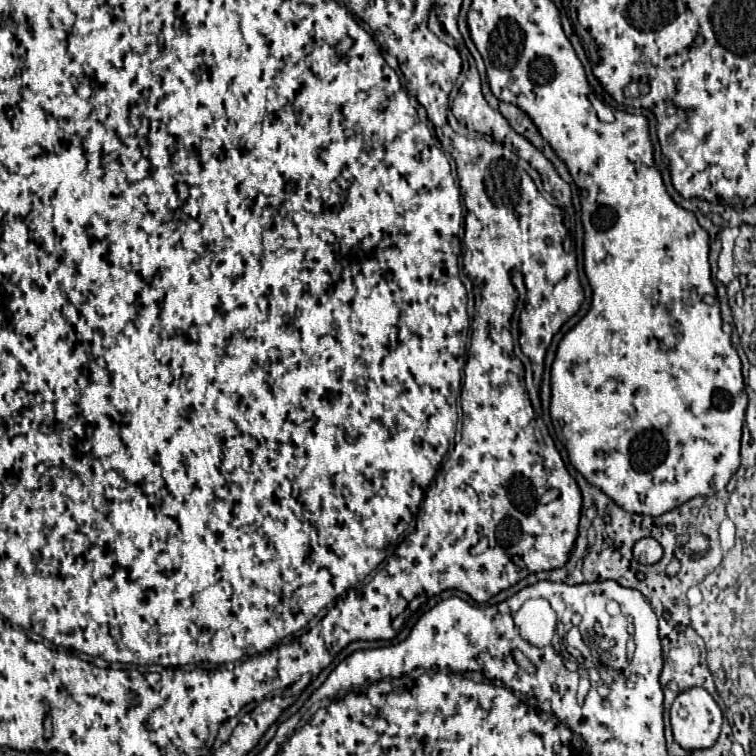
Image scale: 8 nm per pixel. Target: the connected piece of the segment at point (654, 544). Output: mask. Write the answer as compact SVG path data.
M645 537L645 539L639 539L633 547L633 555L639 563L643 565L651 565L651 563L657 563L663 555L663 549L661 549L661 543L653 537Z

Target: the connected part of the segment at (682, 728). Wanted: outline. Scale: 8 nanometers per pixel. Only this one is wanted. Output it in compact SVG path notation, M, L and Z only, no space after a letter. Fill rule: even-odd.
M691 687L679 693L671 705L675 741L687 751L711 747L721 733L721 721L721 709L703 687Z

